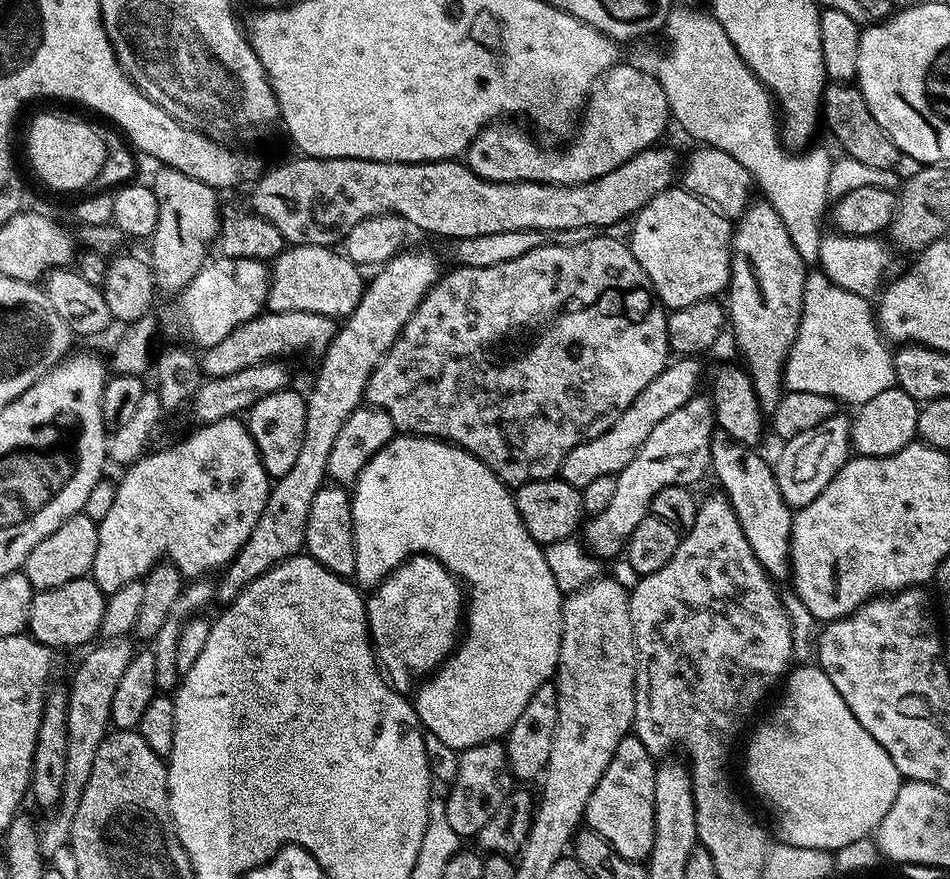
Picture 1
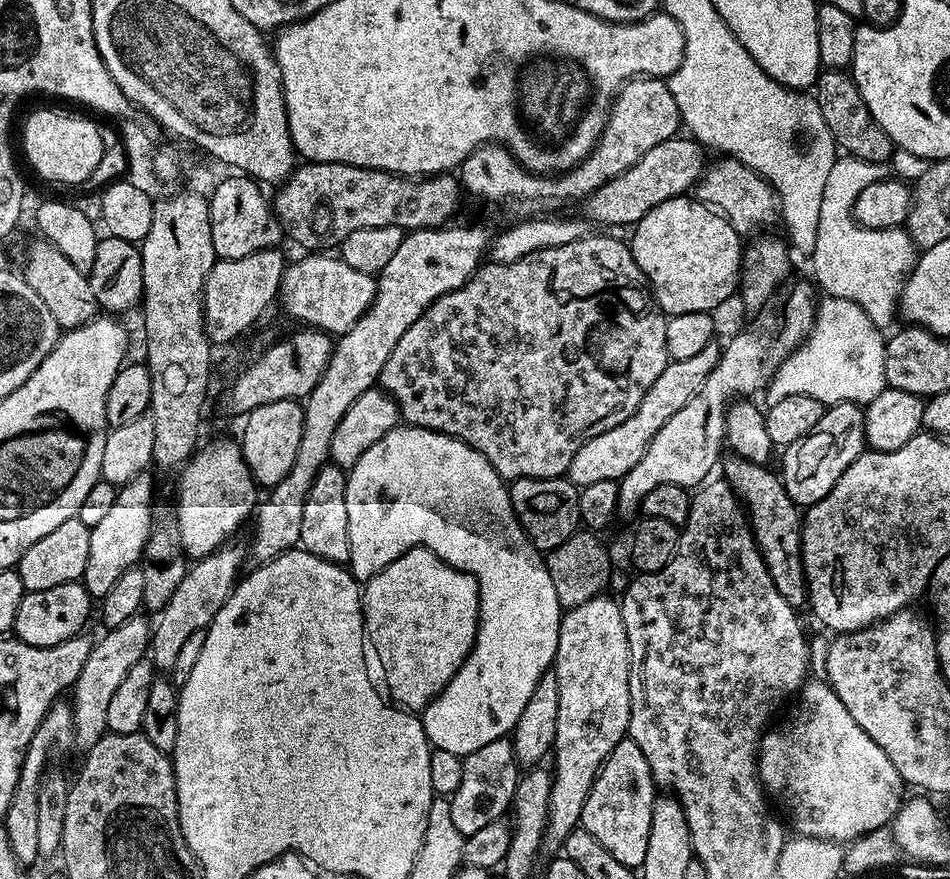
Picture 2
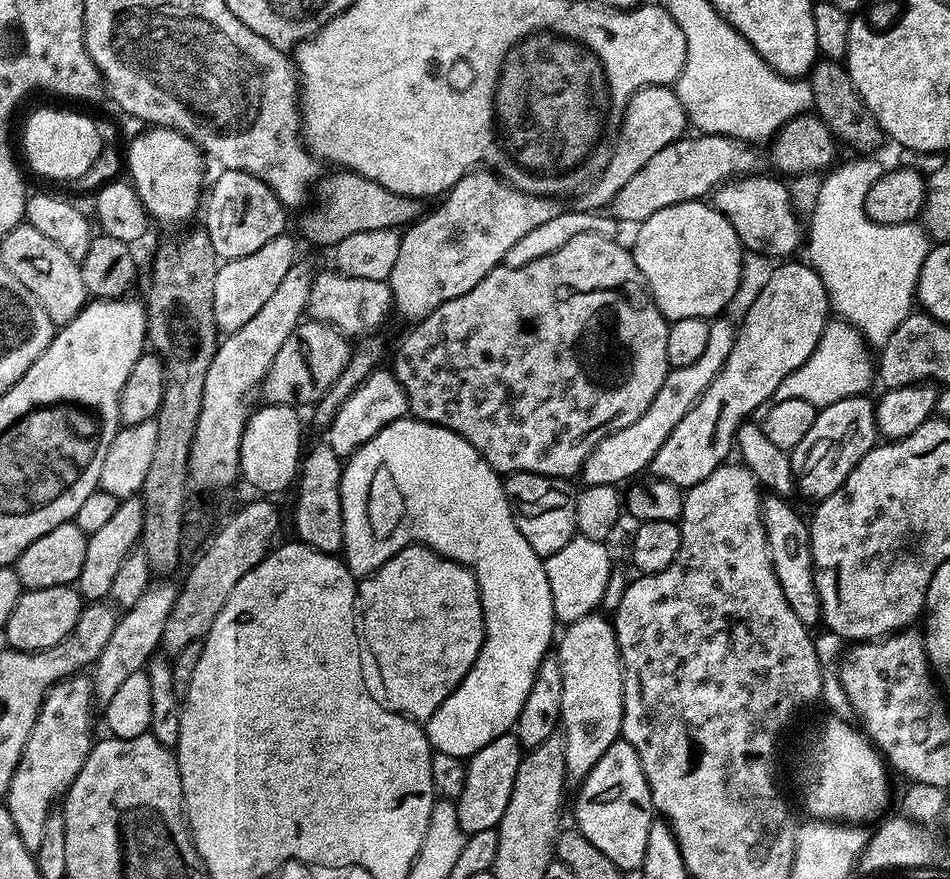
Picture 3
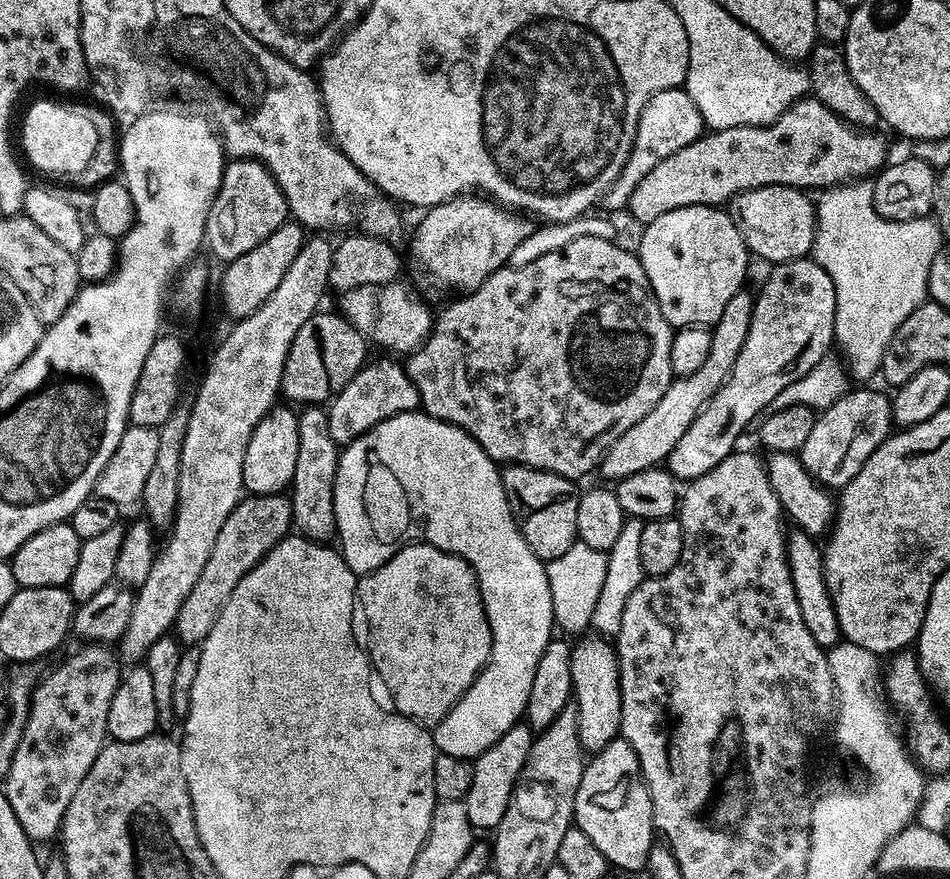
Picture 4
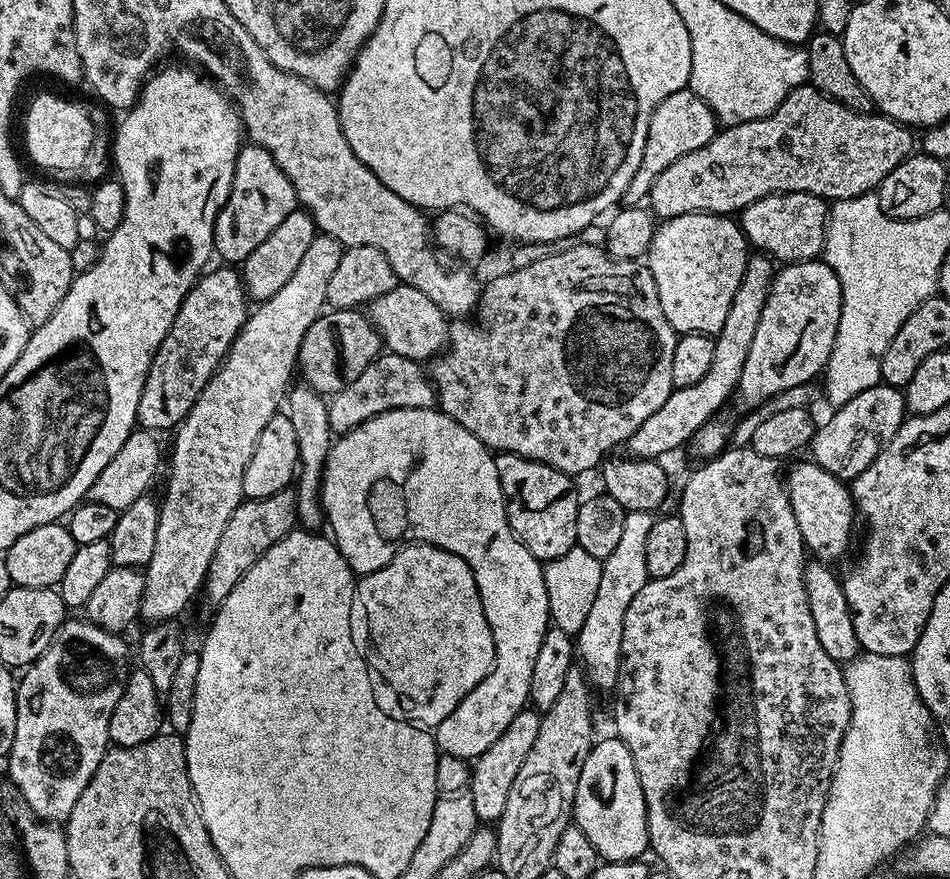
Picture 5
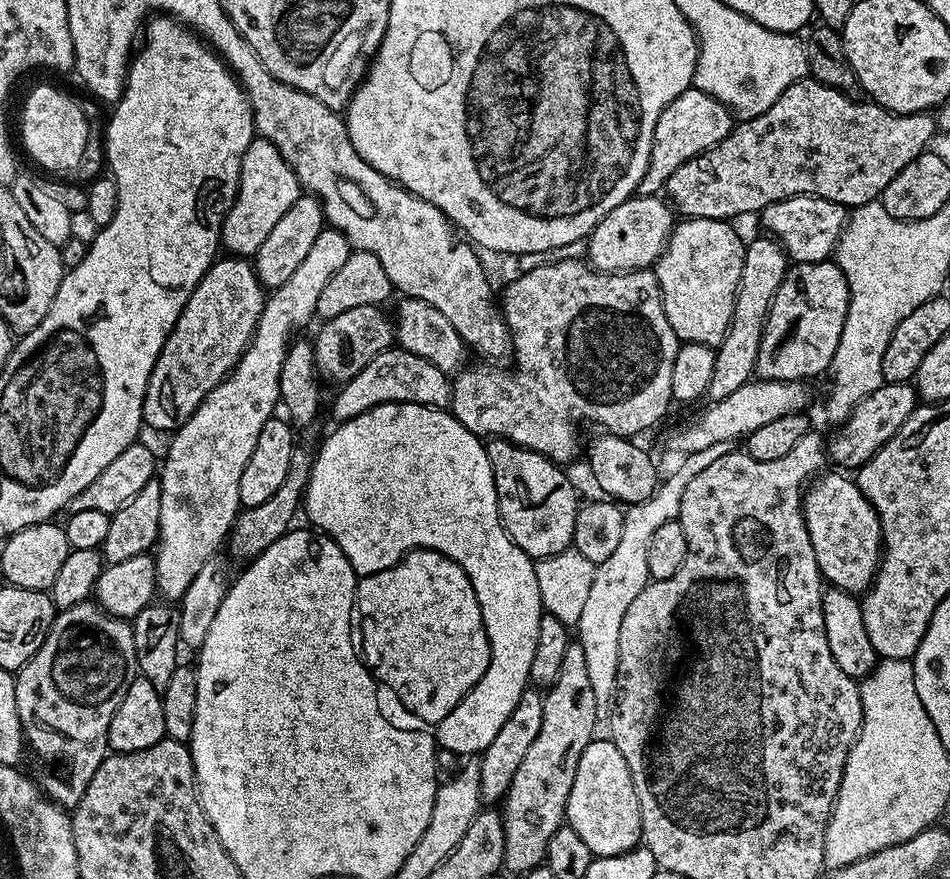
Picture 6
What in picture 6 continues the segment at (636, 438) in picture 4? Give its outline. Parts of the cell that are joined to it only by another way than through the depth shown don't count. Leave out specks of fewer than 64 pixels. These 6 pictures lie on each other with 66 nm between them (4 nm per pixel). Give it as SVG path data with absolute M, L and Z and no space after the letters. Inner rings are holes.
M760 234L757 240L747 241L742 262L742 278L736 291L732 321L724 341L716 349L714 378L710 382L706 395L709 401L726 398L726 394L734 394L738 386L753 379L758 362L758 350L762 346L766 318L770 314L774 294L778 294L778 286L782 286L782 278L788 273L789 267L790 261L787 254L771 236Z

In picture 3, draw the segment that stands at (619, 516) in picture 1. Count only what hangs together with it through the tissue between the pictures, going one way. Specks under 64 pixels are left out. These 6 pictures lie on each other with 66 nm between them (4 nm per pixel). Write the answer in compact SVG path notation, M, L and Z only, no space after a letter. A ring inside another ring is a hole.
M780 262L776 269L768 276L768 281L760 288L760 293L752 300L752 305L744 312L744 321L739 321L734 338L734 346L730 349L730 358L726 358L726 366L710 382L710 386L698 398L698 402L670 430L670 438L662 442L658 454L652 459L651 475L658 480L674 482L681 490L693 488L702 478L714 474L719 464L733 455L736 442L736 431L741 424L749 419L752 411L763 409L771 401L774 390L786 378L814 354L814 346L818 346L818 338L822 338L822 330L830 319L830 307L828 303L827 288L823 285L815 269L808 262L802 264L788 264L792 262Z

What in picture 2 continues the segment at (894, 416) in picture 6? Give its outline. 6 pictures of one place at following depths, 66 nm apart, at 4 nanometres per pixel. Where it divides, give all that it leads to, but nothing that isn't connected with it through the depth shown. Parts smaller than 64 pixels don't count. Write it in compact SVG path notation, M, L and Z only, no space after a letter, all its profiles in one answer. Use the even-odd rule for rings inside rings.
M833 404L810 435L798 438L798 442L783 449L784 461L778 467L778 475L794 503L801 506L816 504L834 490L834 482L842 478L846 466L864 451L864 408L858 404Z

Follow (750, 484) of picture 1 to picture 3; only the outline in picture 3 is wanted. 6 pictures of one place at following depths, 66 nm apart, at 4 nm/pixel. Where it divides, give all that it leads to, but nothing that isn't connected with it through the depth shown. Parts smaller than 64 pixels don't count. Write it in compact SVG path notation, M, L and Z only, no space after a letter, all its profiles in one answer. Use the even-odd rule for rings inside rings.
M775 494L765 495L760 502L762 522L766 530L774 574L778 574L778 586L782 586L782 594L786 594L786 602L790 602L790 610L798 614L798 622L802 622L812 630L815 629L815 624L821 623L821 618L820 599L814 582L814 562L810 550L808 520L800 517L788 503L785 497Z

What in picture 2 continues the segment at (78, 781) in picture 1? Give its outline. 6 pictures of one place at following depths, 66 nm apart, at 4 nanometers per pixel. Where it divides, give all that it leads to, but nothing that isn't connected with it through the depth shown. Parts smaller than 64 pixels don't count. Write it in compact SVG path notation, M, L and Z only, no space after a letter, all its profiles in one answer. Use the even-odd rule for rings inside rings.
M144 614L132 616L122 622L117 628L109 628L103 633L101 640L97 639L90 650L90 656L82 665L75 684L70 689L70 703L74 718L74 744L81 753L90 751L94 742L108 732L106 709L110 707L110 698L114 698L114 690L118 690L122 678L134 666L134 662L145 659L148 651L148 639L152 637L152 626L149 617Z

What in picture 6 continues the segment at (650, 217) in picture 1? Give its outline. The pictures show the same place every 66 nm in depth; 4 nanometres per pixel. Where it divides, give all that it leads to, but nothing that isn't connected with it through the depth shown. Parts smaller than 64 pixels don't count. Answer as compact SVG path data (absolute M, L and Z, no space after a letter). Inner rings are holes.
M714 218L681 219L668 235L664 252L656 259L654 271L666 319L683 343L717 349L728 332L746 247L732 226L727 220Z

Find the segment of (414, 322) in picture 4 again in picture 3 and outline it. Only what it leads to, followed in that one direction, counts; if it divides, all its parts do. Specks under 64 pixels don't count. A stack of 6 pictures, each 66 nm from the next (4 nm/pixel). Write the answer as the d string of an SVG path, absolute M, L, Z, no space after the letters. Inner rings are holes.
M329 270L315 277L308 299L307 315L339 328L349 338L368 338L384 324L384 319L393 315L392 291L387 280L374 278L350 278L340 272Z

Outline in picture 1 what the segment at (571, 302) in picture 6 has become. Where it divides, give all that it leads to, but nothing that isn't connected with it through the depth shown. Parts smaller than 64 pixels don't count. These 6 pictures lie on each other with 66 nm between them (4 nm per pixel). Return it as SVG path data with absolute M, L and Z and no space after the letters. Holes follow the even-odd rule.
M594 234L586 242L578 242L577 244L545 242L542 247L530 250L510 262L502 262L498 266L482 266L481 268L456 266L453 272L445 271L440 279L436 281L434 287L424 295L418 310L414 310L414 314L410 314L410 320L406 322L406 326L398 334L394 346L390 346L390 350L382 358L382 362L378 362L378 366L370 374L368 385L364 391L364 400L371 407L381 408L386 414L390 414L390 422L394 422L397 433L409 436L431 436L433 440L442 440L455 444L457 448L464 448L471 456L478 457L503 484L508 485L509 489L515 490L521 488L523 484L559 477L560 467L566 458L566 454L570 454L570 450L574 450L574 446L578 446L581 442L590 442L590 438L598 438L598 434L610 430L610 426L614 426L614 422L618 422L618 418L626 410L626 406L630 406L630 402L634 402L634 398L638 398L638 394L642 394L642 390L646 390L646 386L650 386L650 382L654 382L654 378L658 378L658 374L662 374L662 370L668 367L669 363L668 312L664 305L660 303L660 299L656 297L656 291L652 289L650 278L642 270L642 266L638 266L631 247L625 241L623 244L622 241L615 240L612 234Z

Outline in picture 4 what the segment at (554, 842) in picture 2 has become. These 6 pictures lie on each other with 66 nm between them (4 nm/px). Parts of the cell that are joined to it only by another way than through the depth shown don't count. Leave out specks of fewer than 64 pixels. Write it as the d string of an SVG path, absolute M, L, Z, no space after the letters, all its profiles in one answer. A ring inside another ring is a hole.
M596 634L580 645L577 643L570 658L570 678L580 731L580 747L585 753L595 754L602 751L611 740L617 739L620 730L620 661L616 659L615 647Z

